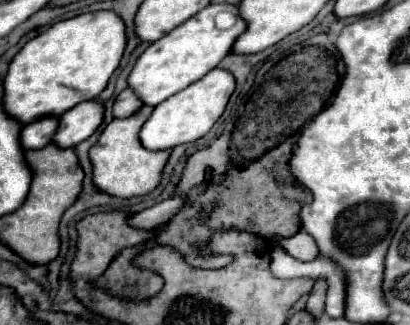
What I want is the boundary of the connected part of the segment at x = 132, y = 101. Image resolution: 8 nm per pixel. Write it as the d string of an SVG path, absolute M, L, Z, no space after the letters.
M126 88L118 94L118 98L114 102L114 116L126 118L126 116L132 116L134 112L138 112L140 108L142 108L142 100L136 96L136 92L132 88Z

